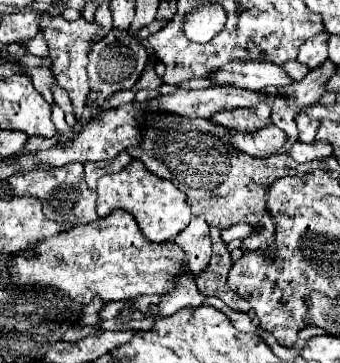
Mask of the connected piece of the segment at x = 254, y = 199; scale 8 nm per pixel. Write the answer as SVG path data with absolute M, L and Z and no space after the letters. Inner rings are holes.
M159 115L159 119L143 129L143 143L129 149L129 155L133 159L141 159L157 177L173 181L187 195L187 205L191 211L207 219L209 225L217 229L229 229L235 223L251 225L253 233L243 239L243 249L263 251L269 243L273 243L275 231L275 223L265 207L269 185L285 175L305 175L317 169L323 159L315 159L305 165L295 163L287 153L257 159L233 149L225 139L229 139L225 135L225 127L213 123L211 119L179 119Z

